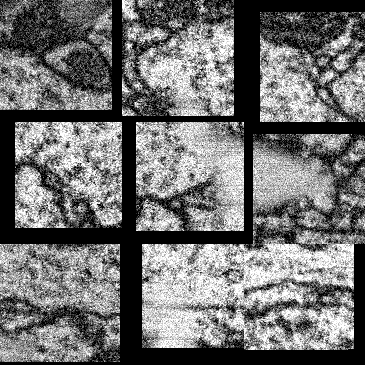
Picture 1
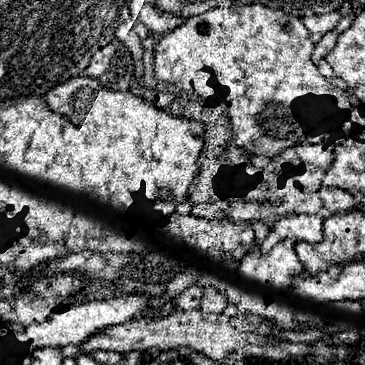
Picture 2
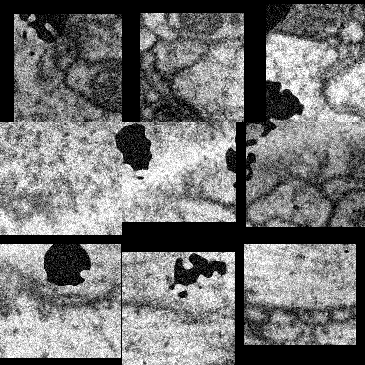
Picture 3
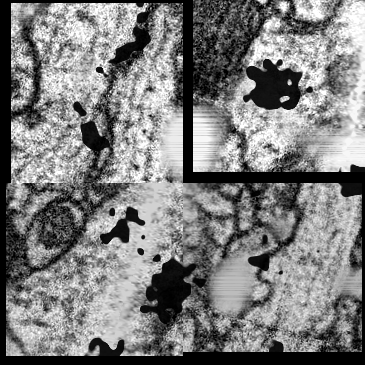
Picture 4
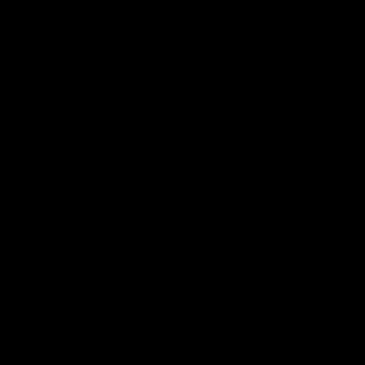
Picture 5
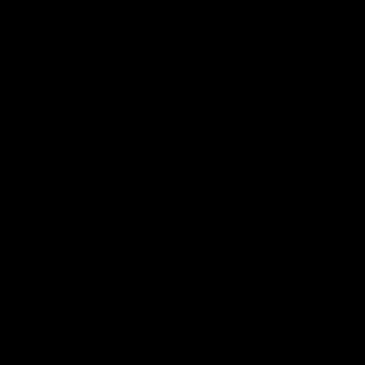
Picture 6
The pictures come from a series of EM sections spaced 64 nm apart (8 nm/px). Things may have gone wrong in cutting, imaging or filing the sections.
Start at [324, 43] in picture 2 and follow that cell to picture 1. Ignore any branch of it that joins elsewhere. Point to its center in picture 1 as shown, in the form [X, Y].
[342, 63]

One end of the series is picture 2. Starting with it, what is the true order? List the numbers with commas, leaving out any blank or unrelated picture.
2, 1, 4, 3

